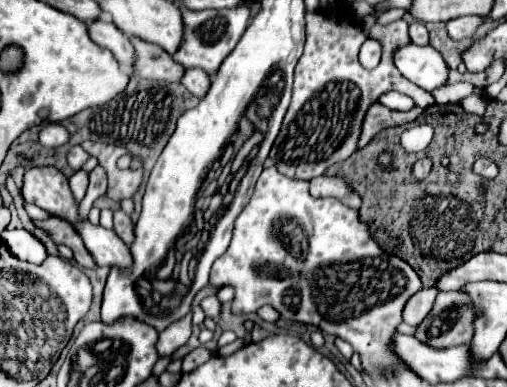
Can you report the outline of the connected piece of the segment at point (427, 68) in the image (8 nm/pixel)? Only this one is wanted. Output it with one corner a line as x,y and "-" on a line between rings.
405,46
397,52
395,66
407,80
429,92
445,86
449,80
449,66
433,46

